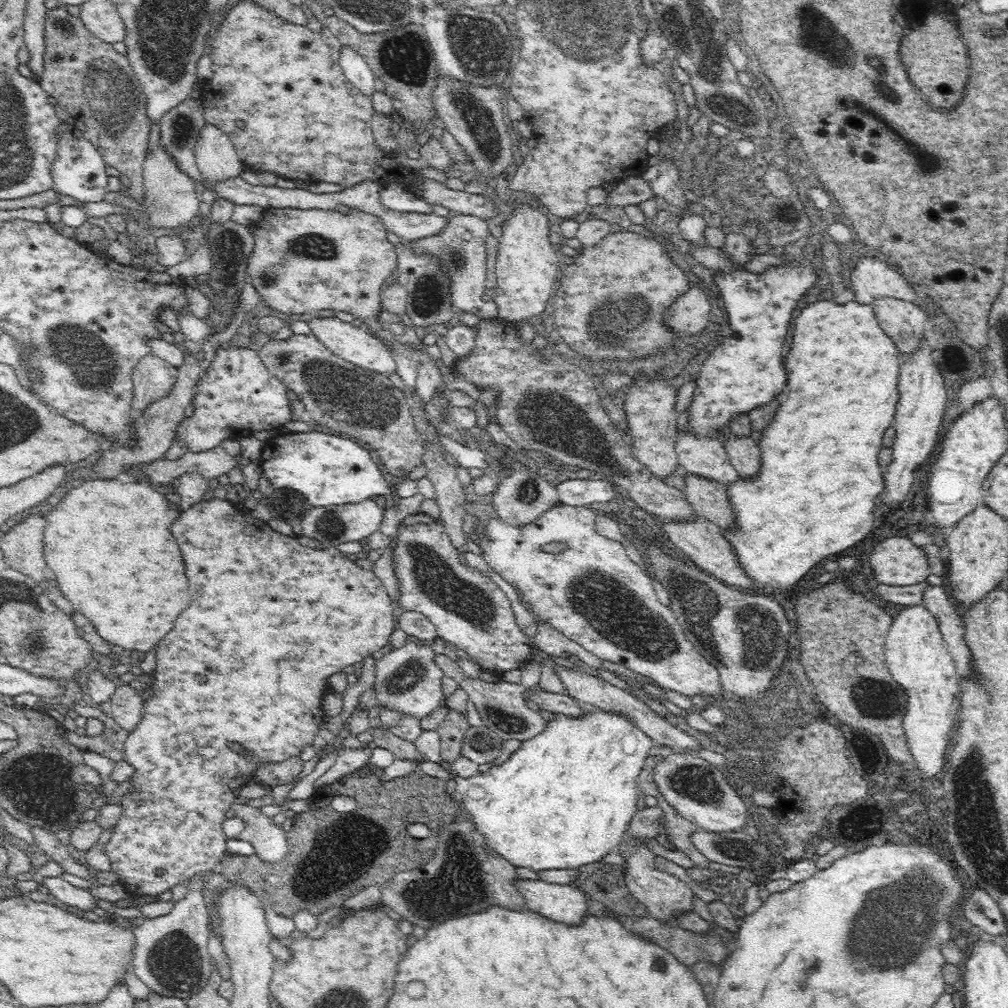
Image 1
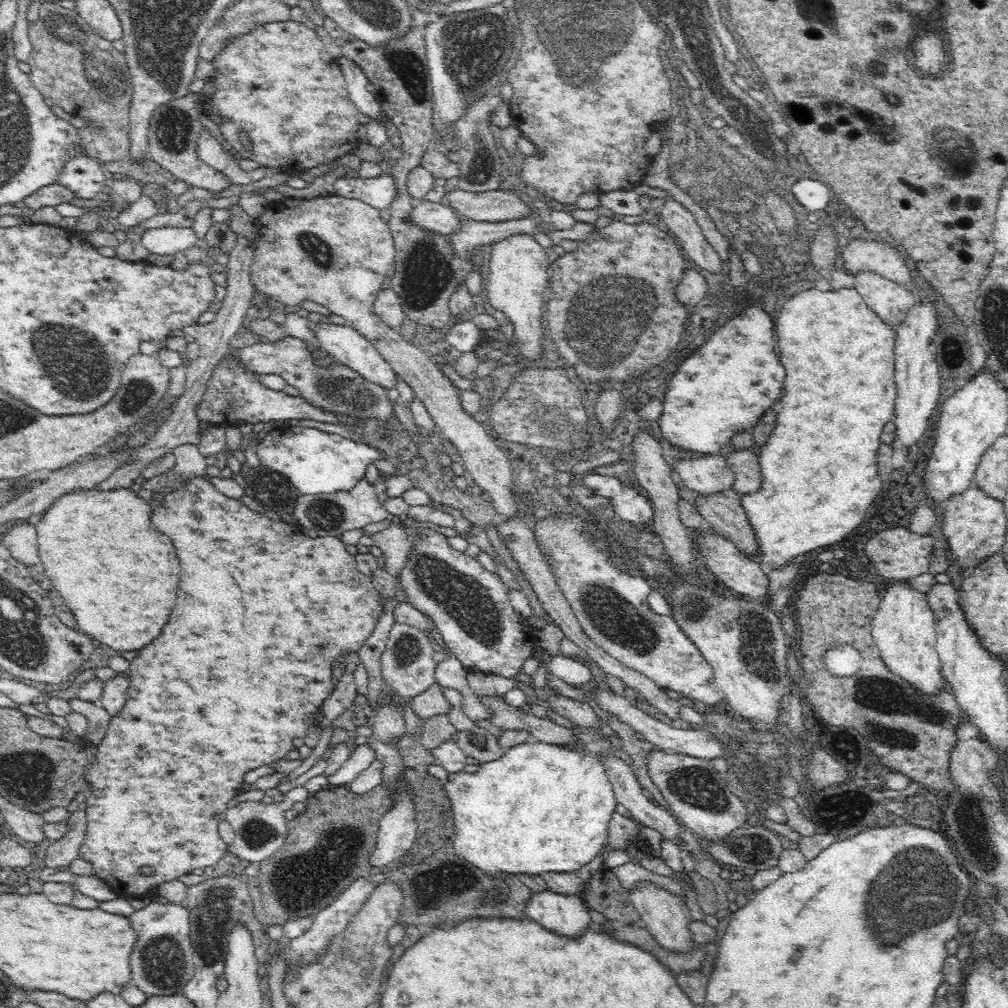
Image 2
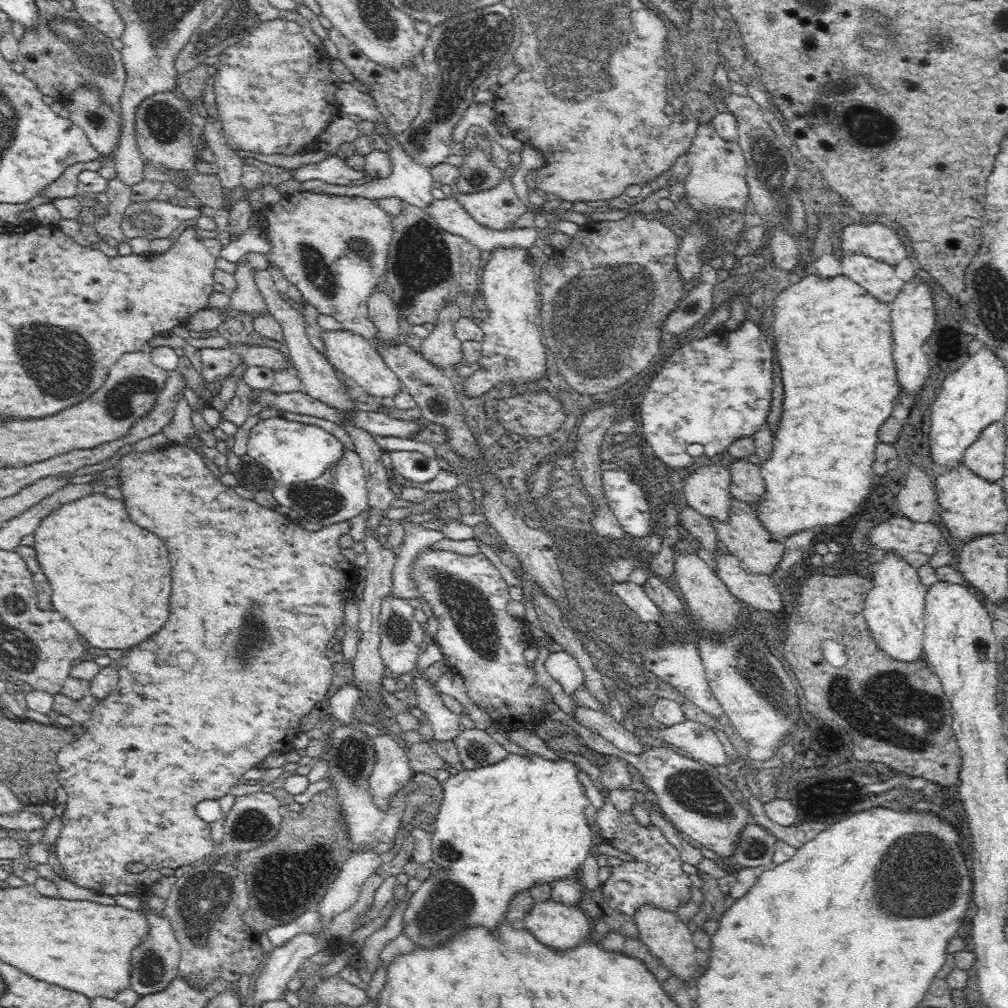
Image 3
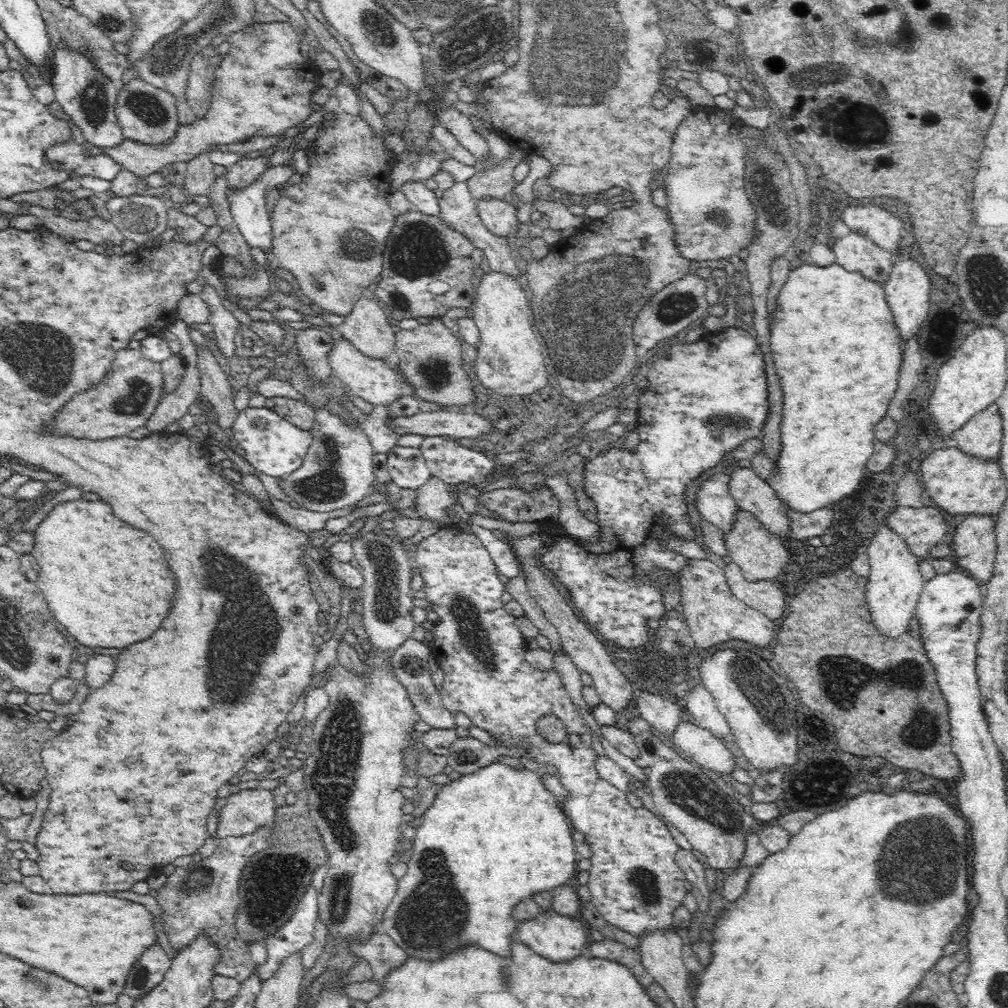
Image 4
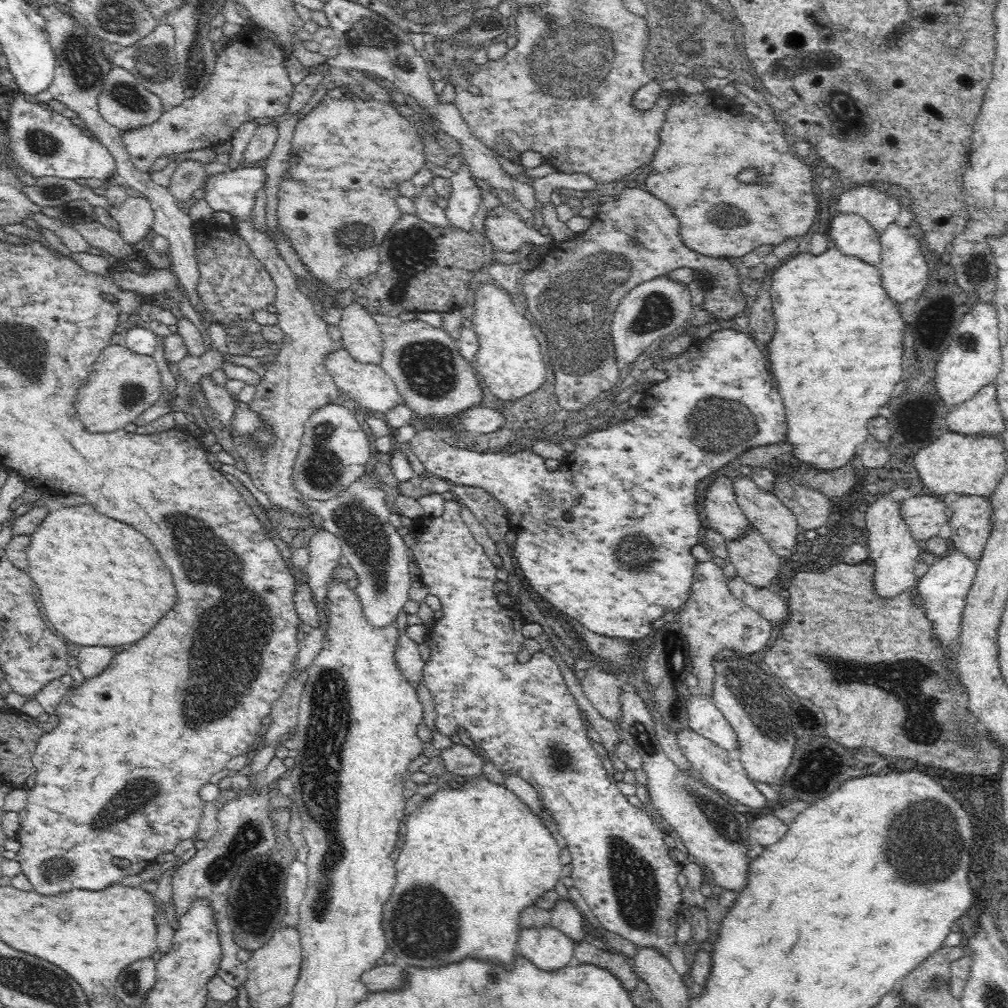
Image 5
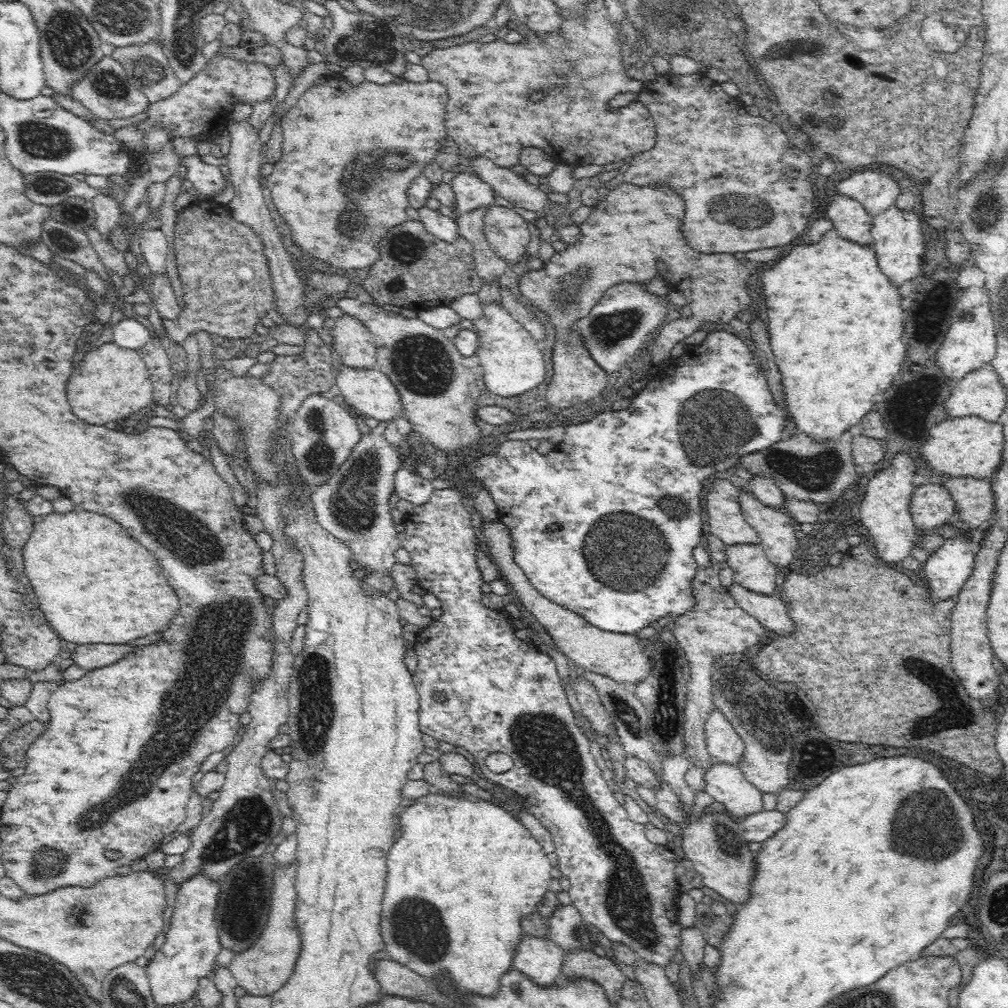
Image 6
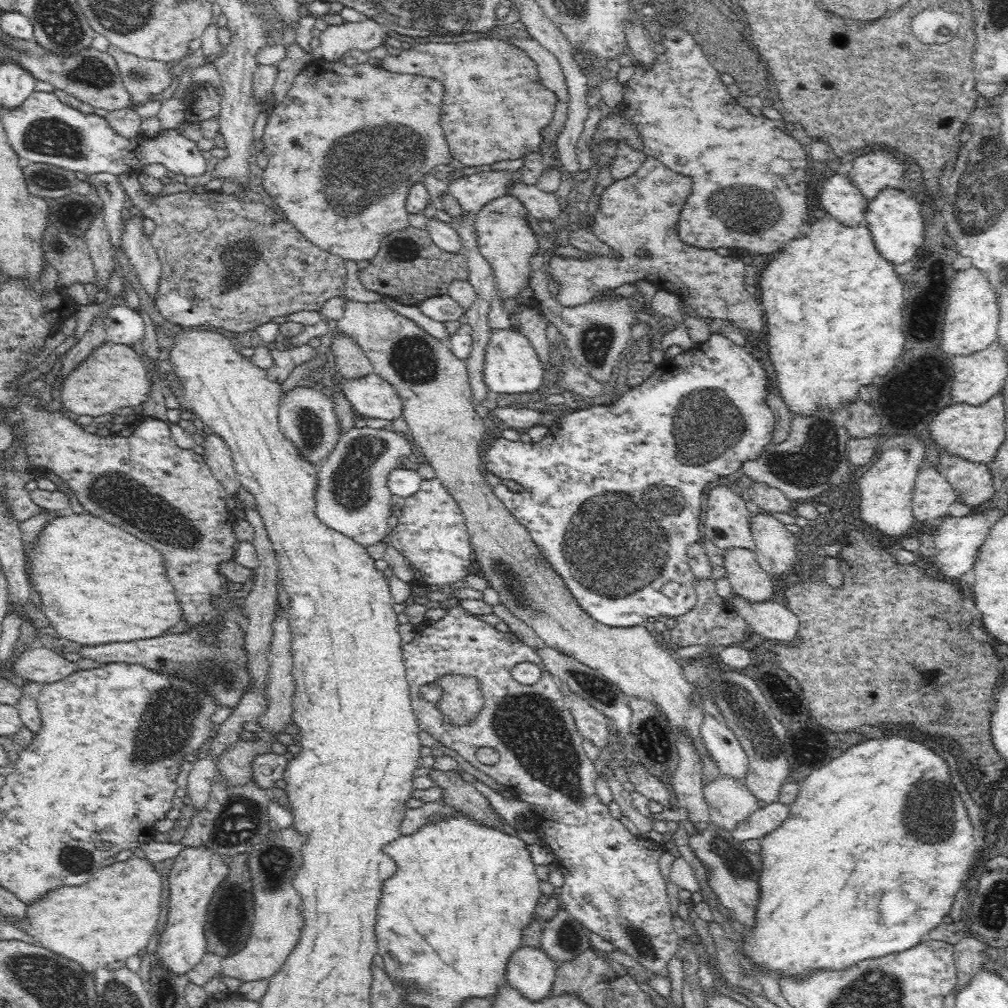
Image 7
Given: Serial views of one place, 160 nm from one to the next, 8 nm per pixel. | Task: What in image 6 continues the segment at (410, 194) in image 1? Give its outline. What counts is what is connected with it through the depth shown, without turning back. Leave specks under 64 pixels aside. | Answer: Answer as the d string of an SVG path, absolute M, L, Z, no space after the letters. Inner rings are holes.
M198 154L182 156L180 164L186 168L186 180L190 181L200 196L213 199L229 184L218 167L202 162Z

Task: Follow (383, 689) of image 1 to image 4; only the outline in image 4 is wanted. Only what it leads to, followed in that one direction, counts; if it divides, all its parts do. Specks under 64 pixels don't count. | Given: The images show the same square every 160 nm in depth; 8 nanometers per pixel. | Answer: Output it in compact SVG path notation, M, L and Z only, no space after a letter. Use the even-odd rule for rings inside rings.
M379 526L372 530L360 530L356 540L352 540L353 554L360 564L361 574L364 574L364 588L362 592L363 622L366 633L370 635L372 645L378 651L386 651L394 656L398 647L413 639L417 624L414 623L412 610L415 608L414 597L410 589L412 562L408 560L404 546L396 542L390 535L386 535Z

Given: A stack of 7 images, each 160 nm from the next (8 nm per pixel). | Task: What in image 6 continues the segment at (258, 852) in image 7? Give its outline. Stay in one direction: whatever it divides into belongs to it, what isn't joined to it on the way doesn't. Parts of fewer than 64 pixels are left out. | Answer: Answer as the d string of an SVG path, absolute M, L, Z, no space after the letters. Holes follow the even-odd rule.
M298 863L272 864L272 896L268 920L259 932L258 938L246 950L235 953L227 969L239 986L254 995L270 995L291 975L295 960L301 949L300 929L296 924L295 878Z

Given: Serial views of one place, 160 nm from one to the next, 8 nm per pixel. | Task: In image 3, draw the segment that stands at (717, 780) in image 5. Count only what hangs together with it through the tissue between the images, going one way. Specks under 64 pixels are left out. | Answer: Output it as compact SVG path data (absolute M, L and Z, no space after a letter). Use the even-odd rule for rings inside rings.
M685 720L667 727L650 726L646 730L654 739L682 749L681 755L689 759L714 767L729 760L724 746L712 729L708 729L708 724Z

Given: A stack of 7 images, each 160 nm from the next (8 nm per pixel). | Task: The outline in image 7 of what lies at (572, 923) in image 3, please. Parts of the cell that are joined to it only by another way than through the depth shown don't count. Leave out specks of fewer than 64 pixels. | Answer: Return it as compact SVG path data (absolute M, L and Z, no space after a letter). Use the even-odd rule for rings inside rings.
M522 946L510 956L505 968L506 985L531 1002L549 996L557 963L539 948Z

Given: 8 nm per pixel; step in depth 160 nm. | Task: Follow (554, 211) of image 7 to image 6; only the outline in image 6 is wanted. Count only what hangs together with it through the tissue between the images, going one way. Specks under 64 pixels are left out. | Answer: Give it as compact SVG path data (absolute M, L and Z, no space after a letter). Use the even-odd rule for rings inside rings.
M476 159L469 164L474 175L488 182L500 197L508 202L516 203L519 208L532 210L540 216L551 203L544 190L530 184L525 178L510 171L509 168L496 167L492 161L487 159Z

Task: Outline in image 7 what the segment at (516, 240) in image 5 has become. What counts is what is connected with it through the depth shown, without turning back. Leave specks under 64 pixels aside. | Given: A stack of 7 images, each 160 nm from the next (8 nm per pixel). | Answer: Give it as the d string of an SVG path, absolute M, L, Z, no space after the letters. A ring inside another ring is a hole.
M508 193L490 200L473 214L473 225L477 228L478 233L478 250L488 261L494 276L496 276L496 292L504 302L502 312L506 312L506 314L514 314L516 310L520 310L522 304L516 302L516 296L520 294L520 290L524 290L528 286L532 272L530 258L542 251L540 238L534 234L528 221L529 215L521 200Z

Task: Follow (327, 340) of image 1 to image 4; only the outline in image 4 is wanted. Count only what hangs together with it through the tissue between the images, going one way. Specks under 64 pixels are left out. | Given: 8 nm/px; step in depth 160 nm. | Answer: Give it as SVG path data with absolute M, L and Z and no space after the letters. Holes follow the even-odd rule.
M336 336L332 342L330 352L328 353L329 365L332 375L339 378L346 389L356 397L361 397L368 403L376 405L390 405L398 398L401 398L404 392L402 381L398 380L398 375L394 369L391 369L387 360L372 358L362 354L349 340L344 336Z

